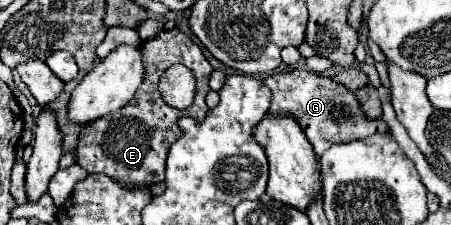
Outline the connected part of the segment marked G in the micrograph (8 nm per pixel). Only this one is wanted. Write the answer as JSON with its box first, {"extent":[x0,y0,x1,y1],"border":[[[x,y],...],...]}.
{"extent":[265,71,389,157],"border":[[[277,71],[265,79],[265,85],[271,89],[271,113],[291,113],[303,127],[309,143],[313,145],[317,157],[321,157],[333,143],[351,143],[355,139],[365,139],[373,133],[389,131],[383,119],[367,121],[361,113],[359,101],[343,85],[337,85],[331,77],[319,77],[307,71]]]}

